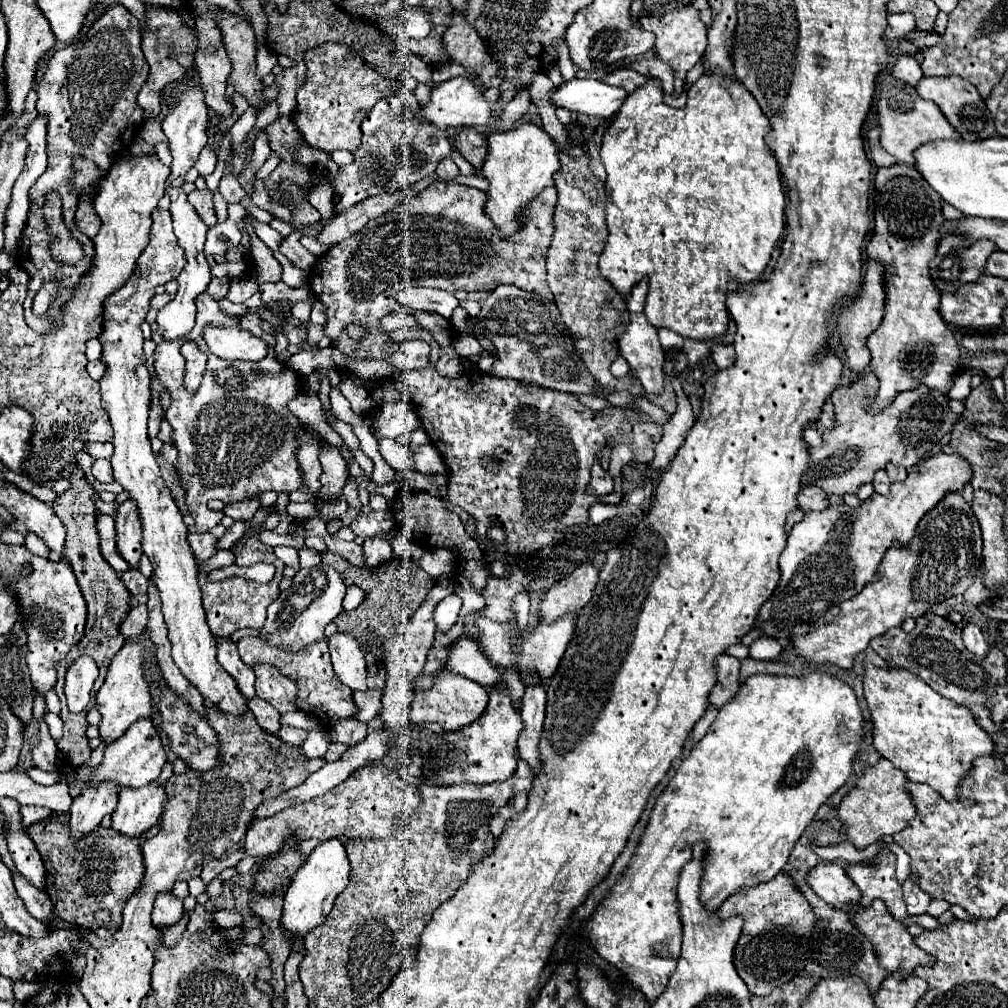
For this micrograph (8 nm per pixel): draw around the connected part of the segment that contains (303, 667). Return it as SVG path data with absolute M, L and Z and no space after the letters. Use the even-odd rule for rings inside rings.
M327 640L315 642L313 646L305 646L305 650L297 650L297 654L287 654L287 650L273 650L273 648L239 648L239 656L245 664L253 666L255 662L265 662L281 670L281 674L295 680L297 692L297 708L315 716L323 726L331 726L337 718L353 718L357 708L353 702L353 690L345 686L333 672Z

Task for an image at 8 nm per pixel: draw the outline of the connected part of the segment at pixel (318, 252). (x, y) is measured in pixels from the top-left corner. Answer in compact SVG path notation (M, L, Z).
M304 236L301 238L301 244L315 257L322 256L322 254L326 254L331 247L326 245L322 245L318 242L316 237L312 236Z

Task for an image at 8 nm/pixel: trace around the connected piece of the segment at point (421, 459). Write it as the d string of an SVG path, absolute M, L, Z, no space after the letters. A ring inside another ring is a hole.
M423 444L423 446L415 448L411 454L413 454L413 460L415 460L415 470L417 472L447 474L445 460L441 458L441 454L437 452L437 448L433 444Z

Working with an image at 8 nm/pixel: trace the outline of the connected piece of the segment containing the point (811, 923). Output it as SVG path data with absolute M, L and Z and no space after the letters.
M781 872L771 882L761 886L745 886L731 894L719 908L721 918L741 914L745 918L741 938L735 946L735 968L751 994L765 996L777 986L791 982L801 974L807 964L805 948L815 928L815 914L807 898L797 890L797 884L789 874Z

